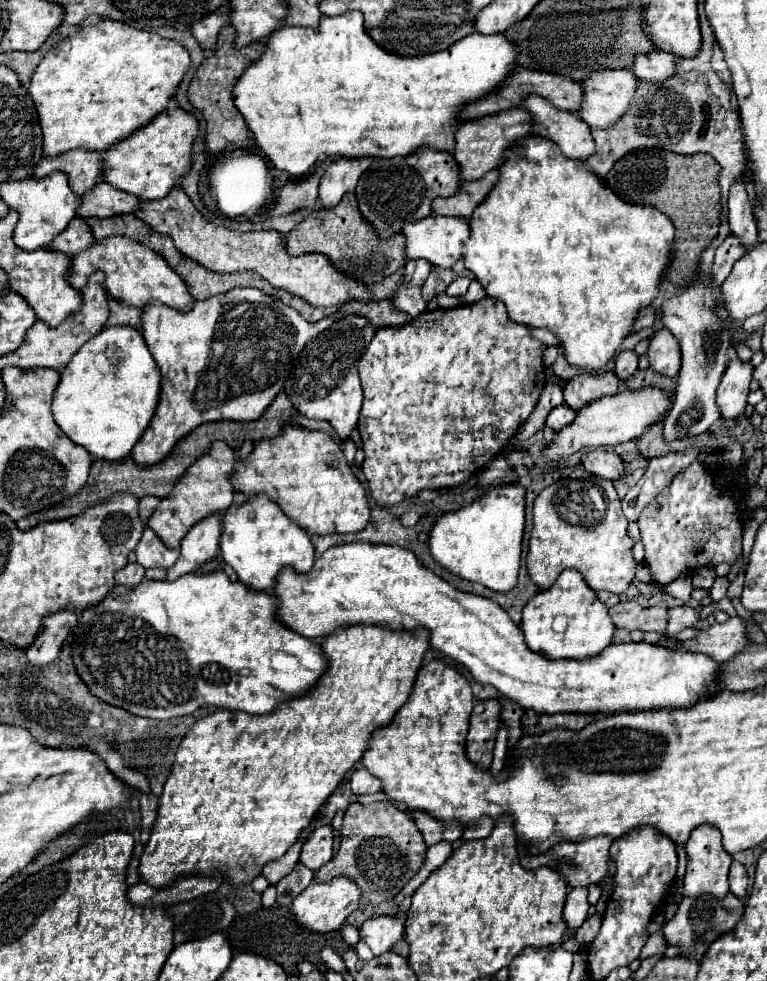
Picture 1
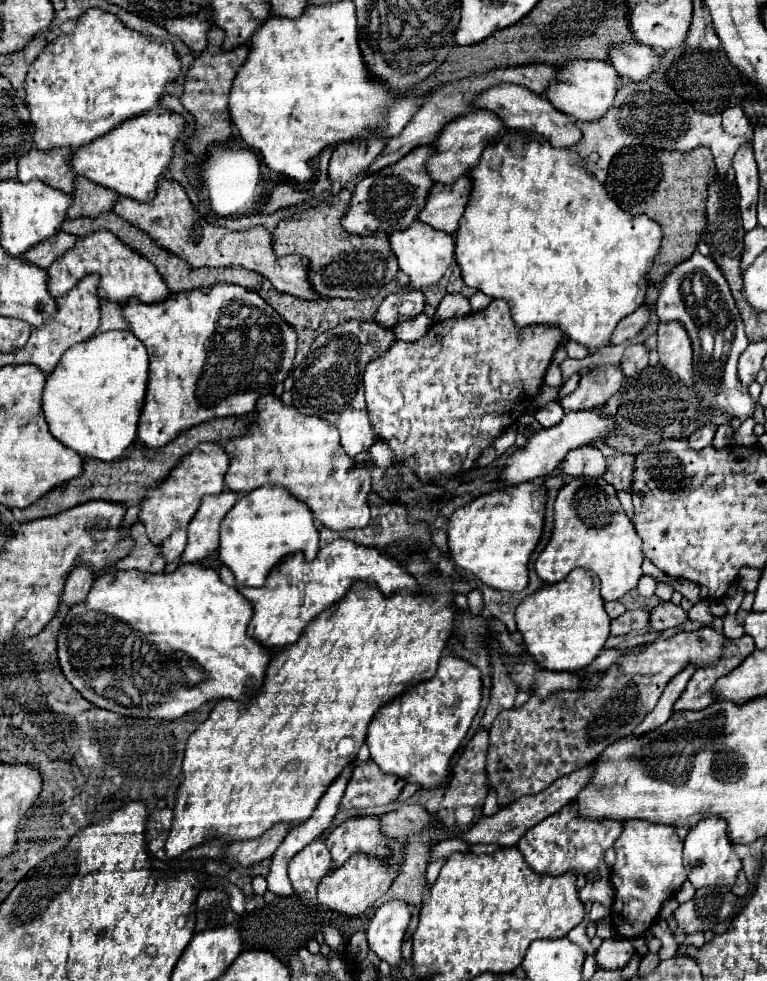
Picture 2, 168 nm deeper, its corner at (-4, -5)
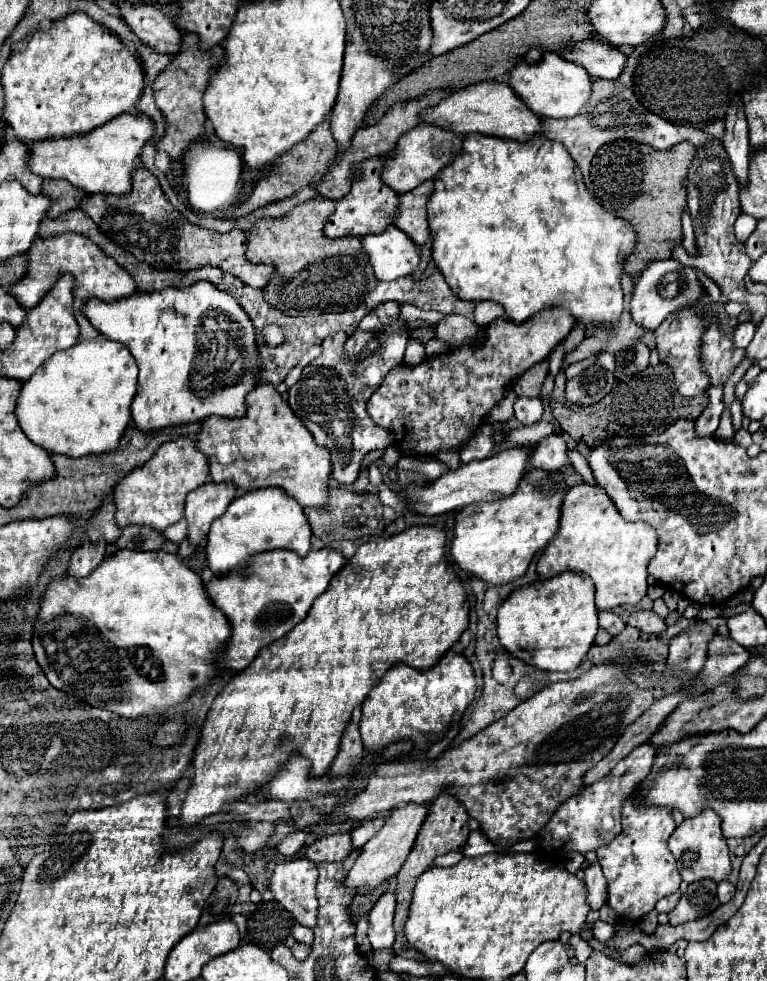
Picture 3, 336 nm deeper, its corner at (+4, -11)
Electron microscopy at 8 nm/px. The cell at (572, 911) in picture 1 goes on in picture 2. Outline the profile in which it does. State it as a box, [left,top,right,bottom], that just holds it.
[579,877,615,905]

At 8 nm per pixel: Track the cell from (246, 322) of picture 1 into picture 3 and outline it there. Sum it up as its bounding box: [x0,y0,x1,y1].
[83,281,261,433]

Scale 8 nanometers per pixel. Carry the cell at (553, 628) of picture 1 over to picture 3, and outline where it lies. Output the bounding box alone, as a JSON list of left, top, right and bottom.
[497,573,599,671]

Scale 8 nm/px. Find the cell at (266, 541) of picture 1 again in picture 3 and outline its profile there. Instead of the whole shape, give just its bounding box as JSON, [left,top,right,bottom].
[207,487,311,575]

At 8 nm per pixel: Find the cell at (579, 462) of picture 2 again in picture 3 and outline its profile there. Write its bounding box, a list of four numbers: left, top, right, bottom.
[531,433,569,471]

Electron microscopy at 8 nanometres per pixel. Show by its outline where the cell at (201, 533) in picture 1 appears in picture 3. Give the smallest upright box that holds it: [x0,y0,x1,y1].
[185,481,237,547]

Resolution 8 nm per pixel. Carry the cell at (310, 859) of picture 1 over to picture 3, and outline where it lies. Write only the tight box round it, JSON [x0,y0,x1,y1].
[271,857,317,927]

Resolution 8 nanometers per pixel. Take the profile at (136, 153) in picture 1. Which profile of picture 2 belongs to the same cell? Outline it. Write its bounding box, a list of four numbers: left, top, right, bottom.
[69,105,185,201]

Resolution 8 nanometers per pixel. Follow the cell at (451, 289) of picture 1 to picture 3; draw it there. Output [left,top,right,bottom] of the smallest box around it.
[473,301,505,327]

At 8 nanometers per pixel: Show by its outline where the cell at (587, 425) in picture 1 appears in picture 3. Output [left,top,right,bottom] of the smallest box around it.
[409,447,535,515]

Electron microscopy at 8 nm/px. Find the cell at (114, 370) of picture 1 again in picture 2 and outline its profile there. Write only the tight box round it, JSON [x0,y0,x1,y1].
[43,331,149,461]

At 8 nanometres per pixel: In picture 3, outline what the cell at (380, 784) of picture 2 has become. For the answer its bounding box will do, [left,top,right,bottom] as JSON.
[251,655,653,857]

